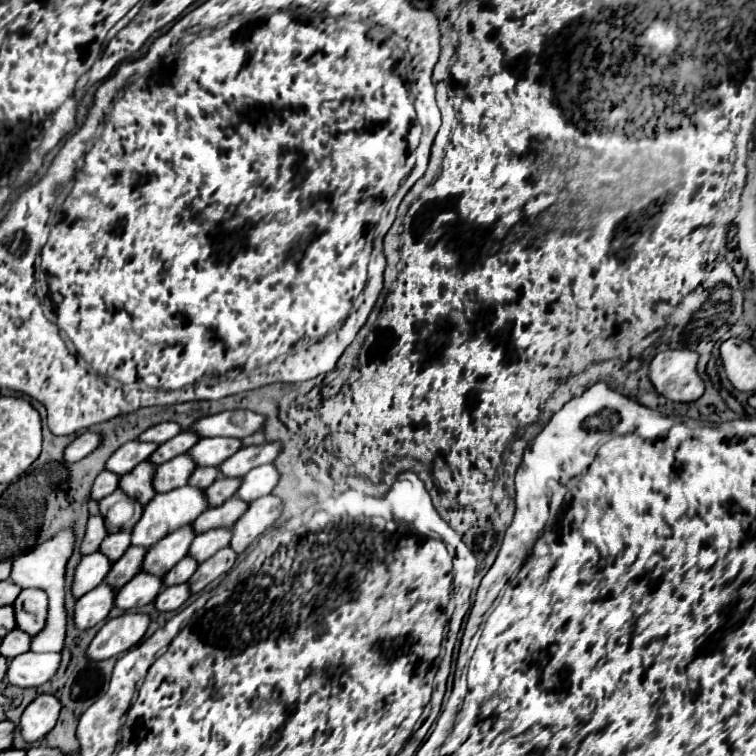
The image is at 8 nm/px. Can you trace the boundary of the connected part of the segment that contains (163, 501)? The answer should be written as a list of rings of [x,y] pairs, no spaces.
[[[178,487],[172,489],[168,493],[158,493],[146,507],[144,507],[144,515],[142,519],[134,525],[132,529],[132,545],[142,545],[142,547],[152,547],[156,545],[160,539],[164,539],[164,535],[190,525],[200,513],[204,513],[208,509],[208,501],[204,495],[204,489],[198,487]]]

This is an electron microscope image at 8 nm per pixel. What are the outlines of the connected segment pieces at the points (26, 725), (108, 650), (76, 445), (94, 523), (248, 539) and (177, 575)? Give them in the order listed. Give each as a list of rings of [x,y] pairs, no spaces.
[[[54,695],[36,697],[22,715],[22,735],[24,741],[36,743],[56,725],[60,713],[60,701]]]
[[[124,613],[116,619],[110,619],[90,643],[88,657],[94,661],[102,661],[132,649],[142,641],[148,625],[150,617],[144,613]]]
[[[86,431],[80,437],[76,437],[64,451],[64,461],[66,463],[74,463],[84,459],[86,455],[90,455],[94,449],[98,449],[102,435],[94,433],[94,431]]]
[[[102,515],[90,517],[90,519],[88,519],[88,527],[86,527],[84,541],[82,541],[82,545],[80,545],[82,555],[88,555],[88,553],[98,551],[98,547],[100,547],[100,543],[104,541],[106,535],[108,535],[108,531],[106,531],[106,527],[104,527]]]
[[[266,495],[250,503],[250,509],[232,525],[230,547],[238,553],[246,551],[262,537],[282,515],[282,501],[276,495]]]
[[[190,555],[188,557],[184,557],[180,563],[176,563],[166,575],[164,575],[164,585],[180,585],[180,583],[186,583],[192,575],[194,575],[194,571],[196,571],[196,567],[198,567],[198,563],[196,563],[196,559],[192,559]]]

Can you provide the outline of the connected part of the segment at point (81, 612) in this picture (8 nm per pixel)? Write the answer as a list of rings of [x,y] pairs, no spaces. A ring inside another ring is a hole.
[[[100,583],[96,589],[82,595],[76,603],[76,615],[74,621],[78,629],[90,629],[96,623],[104,621],[114,607],[116,589],[108,587],[108,583]]]

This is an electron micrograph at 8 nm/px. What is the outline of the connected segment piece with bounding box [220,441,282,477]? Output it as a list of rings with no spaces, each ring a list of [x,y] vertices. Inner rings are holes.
[[[268,441],[262,445],[242,447],[236,455],[232,455],[220,465],[220,471],[224,477],[244,477],[254,467],[272,463],[280,455],[280,451],[282,451],[280,441]]]

